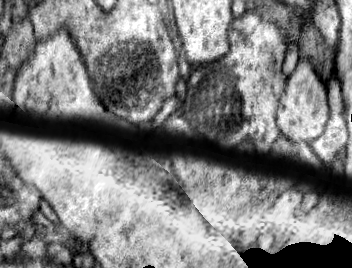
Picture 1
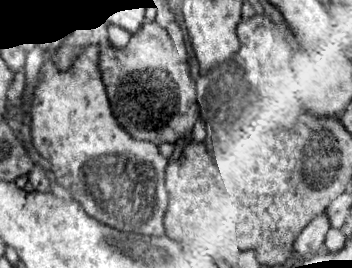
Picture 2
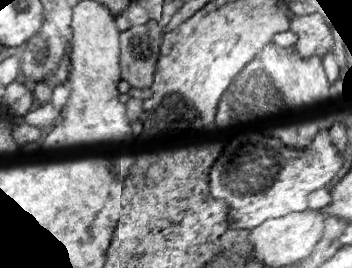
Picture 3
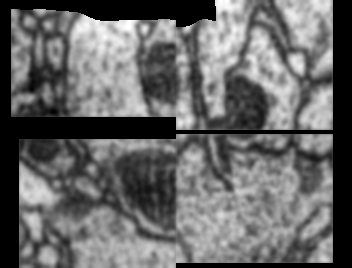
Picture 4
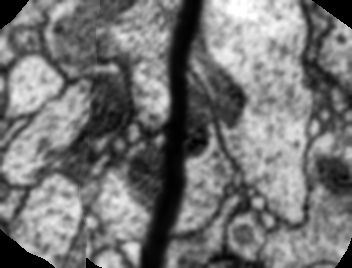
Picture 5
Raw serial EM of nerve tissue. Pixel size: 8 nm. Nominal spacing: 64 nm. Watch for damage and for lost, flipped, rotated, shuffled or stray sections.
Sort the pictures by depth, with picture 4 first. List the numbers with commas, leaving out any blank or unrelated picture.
4, 3, 2, 1, 5

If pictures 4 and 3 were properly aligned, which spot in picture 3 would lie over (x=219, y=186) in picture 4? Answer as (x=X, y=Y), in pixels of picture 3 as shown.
(x=200, y=172)

